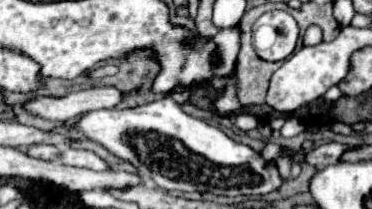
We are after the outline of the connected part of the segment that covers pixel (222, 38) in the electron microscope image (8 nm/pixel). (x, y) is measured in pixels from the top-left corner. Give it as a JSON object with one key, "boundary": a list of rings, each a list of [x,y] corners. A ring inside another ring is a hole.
{"boundary":[[[225,28],[219,30],[213,36],[213,56],[215,56],[215,66],[213,66],[213,74],[217,78],[225,78],[233,72],[235,68],[235,60],[237,60],[237,52],[239,52],[239,30],[237,28]]]}

